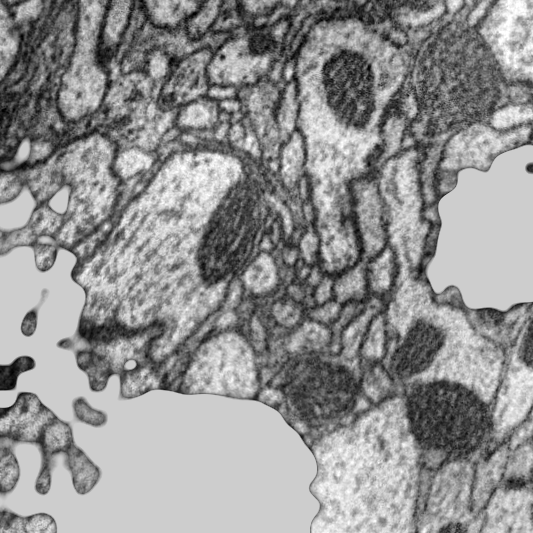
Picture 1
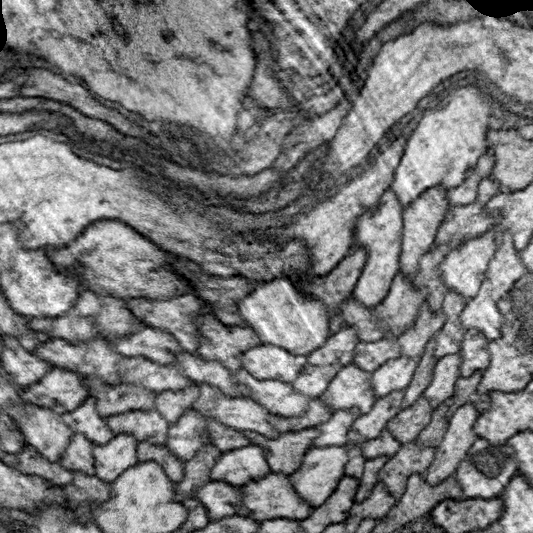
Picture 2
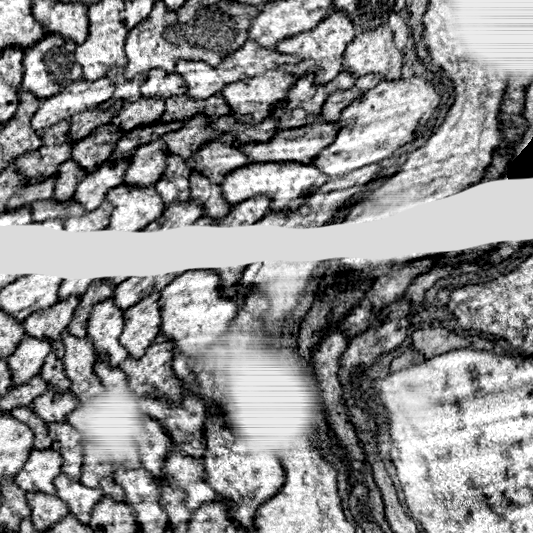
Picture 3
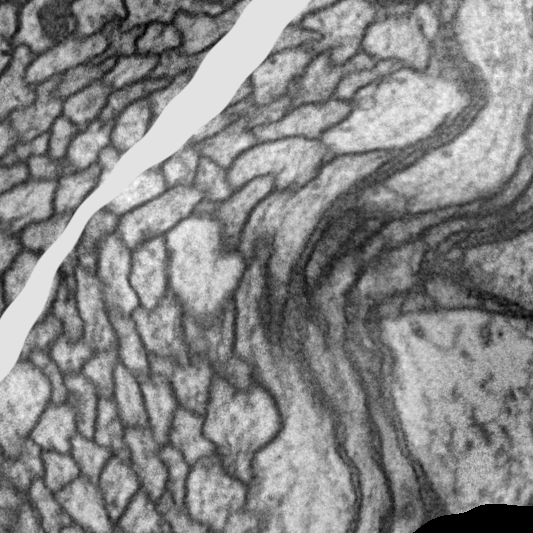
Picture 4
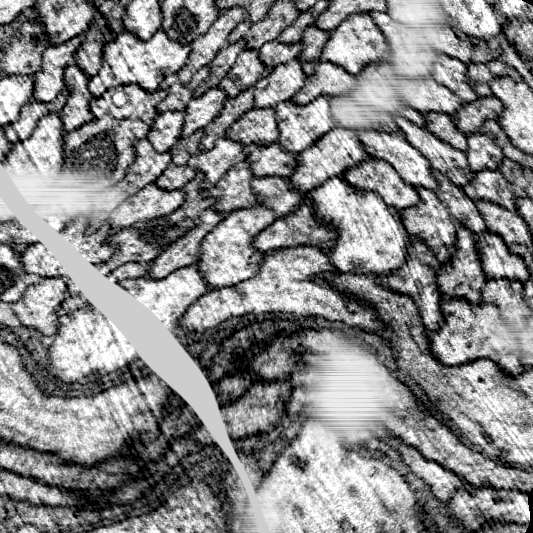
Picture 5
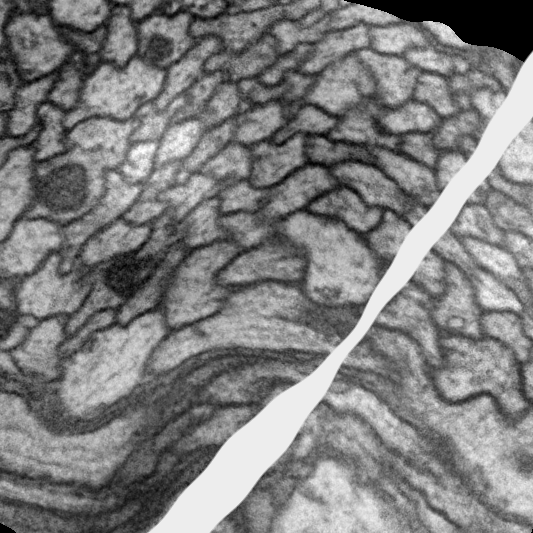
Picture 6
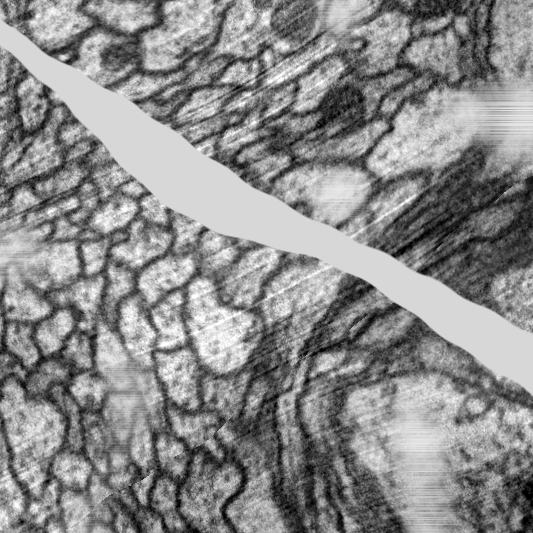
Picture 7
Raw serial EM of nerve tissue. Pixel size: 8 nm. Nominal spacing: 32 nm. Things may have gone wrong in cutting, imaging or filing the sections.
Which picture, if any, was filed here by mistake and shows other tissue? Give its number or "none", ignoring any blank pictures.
1

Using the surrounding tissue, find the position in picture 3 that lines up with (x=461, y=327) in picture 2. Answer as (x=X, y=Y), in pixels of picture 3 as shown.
(x=192, y=96)

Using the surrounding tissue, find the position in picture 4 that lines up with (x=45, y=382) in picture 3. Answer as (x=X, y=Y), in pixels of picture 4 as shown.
(x=60, y=318)

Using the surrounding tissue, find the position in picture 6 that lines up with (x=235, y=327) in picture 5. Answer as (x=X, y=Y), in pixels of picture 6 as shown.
(x=196, y=364)

